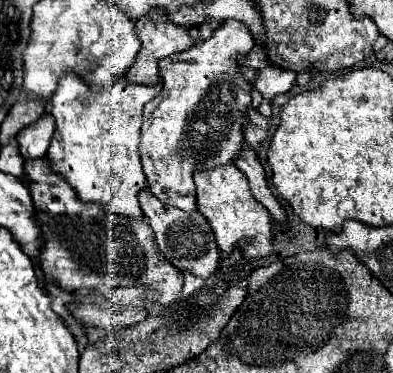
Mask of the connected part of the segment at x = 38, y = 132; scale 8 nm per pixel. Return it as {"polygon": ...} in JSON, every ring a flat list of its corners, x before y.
{"polygon":[[48,113,42,115,36,123,32,123,30,127,22,129,18,133,18,151,22,155,24,161,28,159,40,159,46,157,48,145,50,145,50,137,54,135,54,117,50,117]]}

